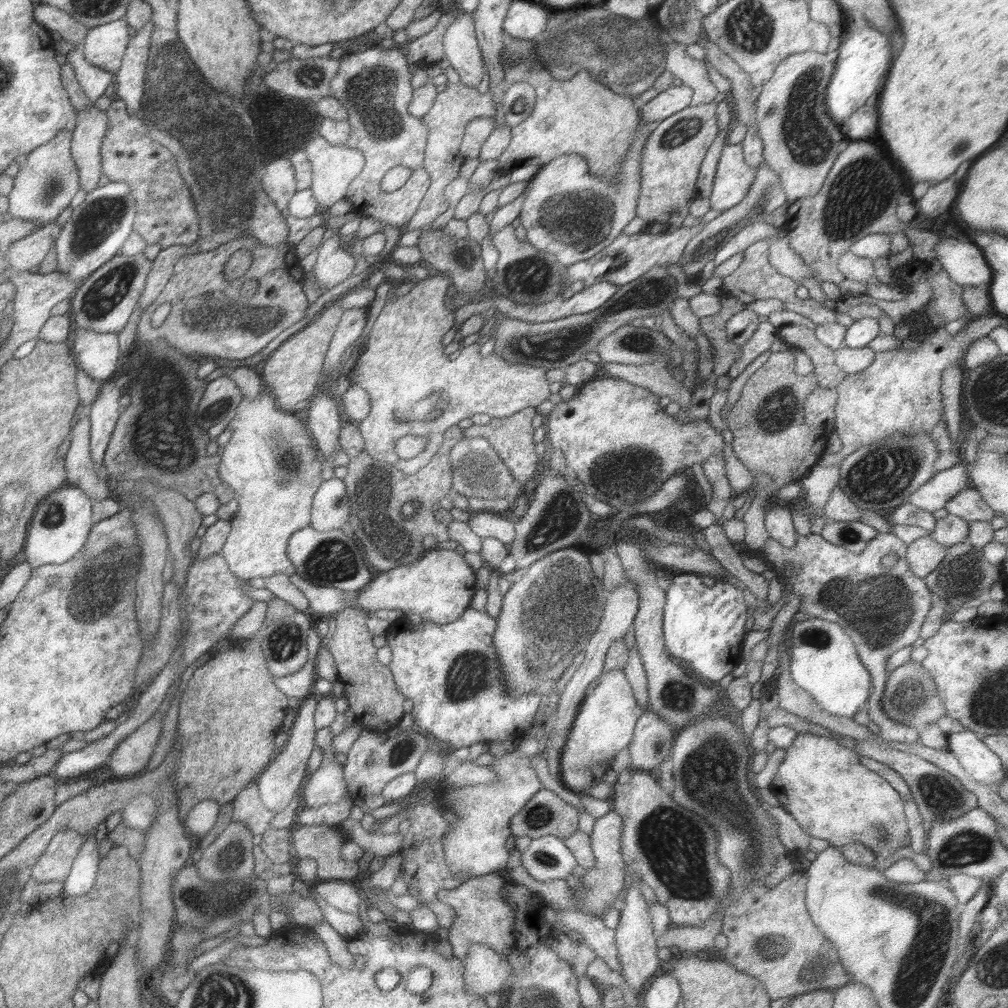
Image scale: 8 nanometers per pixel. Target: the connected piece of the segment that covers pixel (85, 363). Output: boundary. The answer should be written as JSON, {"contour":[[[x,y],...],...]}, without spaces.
{"contour":[[[77,330],[75,340],[69,348],[77,362],[77,368],[95,382],[105,382],[117,370],[117,336],[119,334],[97,334]]]}

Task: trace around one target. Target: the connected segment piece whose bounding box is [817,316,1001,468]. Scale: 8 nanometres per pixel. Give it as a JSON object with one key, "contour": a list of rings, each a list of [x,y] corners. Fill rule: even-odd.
{"contour":[[[999,316],[991,318],[975,318],[973,322],[965,324],[953,338],[939,328],[937,332],[923,338],[923,346],[915,352],[905,350],[887,350],[877,352],[875,360],[857,374],[847,374],[835,388],[837,404],[835,404],[835,434],[839,436],[843,448],[837,454],[821,456],[817,466],[835,466],[843,462],[849,454],[853,454],[859,444],[871,444],[875,440],[887,438],[893,430],[911,430],[911,432],[937,432],[937,422],[943,414],[941,402],[941,374],[947,366],[959,364],[963,358],[961,354],[967,352],[973,340],[989,336],[995,326],[1001,326]]]}

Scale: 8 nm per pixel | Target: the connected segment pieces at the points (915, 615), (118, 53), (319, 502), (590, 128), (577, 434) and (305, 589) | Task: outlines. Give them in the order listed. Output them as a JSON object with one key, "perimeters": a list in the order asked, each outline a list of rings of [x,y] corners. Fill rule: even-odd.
{"perimeters":[[[[889,532],[875,536],[863,548],[863,552],[853,554],[841,546],[829,544],[819,534],[811,534],[809,538],[799,536],[793,548],[785,548],[777,540],[769,540],[763,552],[757,552],[769,562],[769,566],[783,566],[783,562],[793,562],[793,566],[799,566],[801,574],[791,580],[793,586],[787,600],[793,596],[801,596],[799,612],[803,616],[809,616],[809,620],[829,620],[845,628],[845,634],[849,634],[849,638],[857,646],[857,656],[861,664],[871,674],[873,692],[865,704],[865,710],[871,722],[881,728],[879,734],[885,740],[917,742],[919,732],[913,726],[889,718],[889,714],[885,714],[885,710],[881,708],[881,696],[889,680],[885,664],[893,652],[911,646],[921,636],[921,626],[935,600],[925,580],[909,570],[909,562],[905,556],[907,544]],[[889,554],[895,554],[897,562],[891,568],[885,568],[881,564],[881,558]]],[[[115,20],[91,28],[81,44],[83,58],[87,64],[97,66],[99,70],[115,74],[121,68],[121,60],[127,50],[129,38],[131,36],[125,20]]],[[[339,478],[323,480],[323,484],[313,496],[309,526],[319,532],[327,532],[333,528],[347,530],[349,504],[351,502],[347,498],[347,486],[343,480]]],[[[505,34],[505,46],[501,52],[501,68],[505,74],[505,86],[527,82],[535,88],[537,104],[525,122],[511,130],[511,144],[503,150],[497,160],[497,174],[507,174],[513,168],[535,162],[545,164],[563,154],[575,154],[585,158],[589,174],[597,178],[611,178],[619,170],[619,162],[629,150],[631,138],[635,136],[641,116],[633,106],[631,98],[613,94],[607,86],[601,86],[581,70],[573,78],[557,80],[545,68],[537,52],[537,40],[515,38]]],[[[593,378],[589,384],[581,386],[573,398],[563,400],[549,414],[545,414],[543,424],[547,444],[561,452],[569,468],[575,472],[581,490],[593,496],[593,500],[597,498],[619,510],[653,496],[667,478],[691,468],[693,464],[705,464],[709,458],[725,462],[723,436],[709,424],[709,418],[681,424],[659,406],[657,394],[617,378]]],[[[299,574],[289,576],[291,586],[297,588],[307,600],[307,614],[317,614],[319,618],[327,618],[331,614],[339,614],[347,606],[351,606],[351,592],[343,592],[329,586],[315,586],[303,580]]]]}

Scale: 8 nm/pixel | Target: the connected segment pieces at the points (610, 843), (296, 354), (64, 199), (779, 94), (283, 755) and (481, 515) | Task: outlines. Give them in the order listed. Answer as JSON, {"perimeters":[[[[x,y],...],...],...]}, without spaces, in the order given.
{"perimeters":[[[[609,812],[609,814],[605,814],[605,816],[601,816],[601,818],[597,818],[595,820],[595,826],[593,826],[593,832],[591,832],[591,850],[593,850],[593,858],[595,858],[595,866],[593,868],[589,868],[589,870],[585,870],[585,872],[581,872],[581,882],[585,884],[585,894],[579,894],[577,890],[573,890],[573,886],[571,886],[571,892],[573,892],[573,898],[577,896],[577,898],[581,898],[581,904],[585,904],[585,912],[589,912],[589,914],[595,914],[595,916],[603,916],[605,914],[605,908],[607,906],[613,906],[613,904],[617,904],[617,896],[619,896],[619,892],[623,890],[623,868],[627,868],[625,864],[623,864],[623,856],[621,856],[621,818],[615,814],[615,812]]],[[[329,304],[329,308],[325,308],[319,316],[315,316],[315,320],[309,322],[307,328],[293,334],[273,354],[269,354],[269,358],[265,358],[267,366],[265,366],[265,374],[263,374],[263,384],[265,384],[265,388],[269,388],[273,392],[275,404],[279,410],[293,412],[293,406],[305,398],[311,398],[315,388],[321,384],[323,358],[327,354],[333,332],[339,324],[339,316],[341,316],[341,308]]],[[[59,132],[53,140],[41,144],[25,158],[25,164],[19,166],[19,174],[13,178],[13,190],[7,194],[11,218],[33,222],[37,228],[43,228],[47,224],[53,224],[63,208],[69,206],[77,188],[81,188],[77,164],[71,156],[71,138],[73,134]]],[[[793,54],[777,64],[773,76],[755,98],[753,120],[757,136],[763,140],[765,166],[779,176],[789,206],[817,196],[835,158],[841,154],[841,150],[837,150],[839,144],[847,140],[839,124],[833,124],[829,120],[831,116],[825,112],[825,88],[833,72],[833,62],[827,62],[825,54]]],[[[305,698],[299,704],[299,710],[295,712],[295,722],[291,726],[291,730],[287,732],[287,742],[275,752],[275,756],[271,758],[271,762],[263,768],[263,772],[257,776],[257,790],[259,790],[259,800],[263,804],[265,810],[279,814],[283,812],[293,798],[293,792],[297,792],[297,788],[305,782],[305,770],[307,770],[307,758],[311,754],[311,750],[315,748],[315,706],[317,706],[317,698]]],[[[491,510],[471,512],[471,518],[467,520],[467,526],[481,540],[491,536],[491,538],[501,540],[505,546],[509,546],[515,540],[515,524],[505,520],[505,518],[501,518],[499,514],[493,514]]]]}

